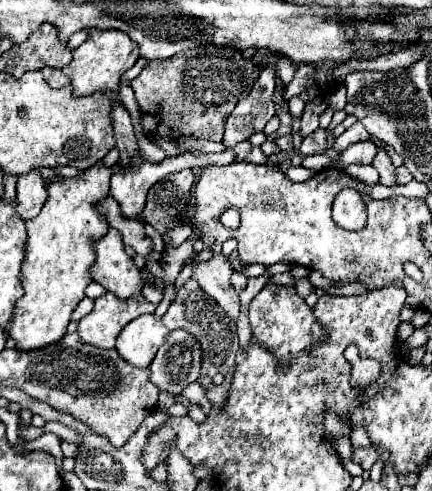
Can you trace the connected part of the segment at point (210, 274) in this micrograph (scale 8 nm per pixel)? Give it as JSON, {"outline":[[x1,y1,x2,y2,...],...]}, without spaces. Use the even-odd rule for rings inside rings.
{"outline":[[217,254,211,256,209,260,191,260,191,264,195,266,193,270,193,280,199,282,201,290,207,292,233,320,237,320,239,316,239,296,231,286,231,262,229,256,225,254]]}

